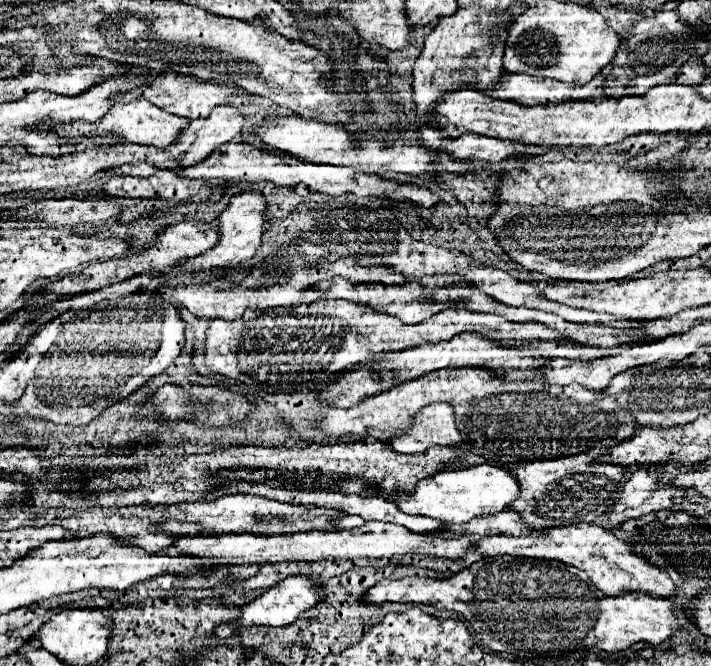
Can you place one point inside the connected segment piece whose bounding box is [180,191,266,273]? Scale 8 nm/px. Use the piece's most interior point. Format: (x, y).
(240, 225)

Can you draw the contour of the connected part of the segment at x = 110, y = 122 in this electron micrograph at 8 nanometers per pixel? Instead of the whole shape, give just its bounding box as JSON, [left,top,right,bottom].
[96,99,188,147]

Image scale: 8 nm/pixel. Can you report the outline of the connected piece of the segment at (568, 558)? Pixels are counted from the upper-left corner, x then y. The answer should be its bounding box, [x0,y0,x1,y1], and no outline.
[474,525,676,597]

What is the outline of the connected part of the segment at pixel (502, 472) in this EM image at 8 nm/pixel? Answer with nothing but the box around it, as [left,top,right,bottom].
[390,465,518,523]

